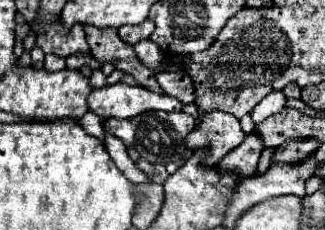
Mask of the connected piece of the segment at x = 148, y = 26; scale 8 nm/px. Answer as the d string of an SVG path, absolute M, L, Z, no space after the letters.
M146 19L142 25L124 25L122 29L118 29L120 39L130 43L130 45L136 45L138 41L148 39L152 31L154 31L154 21L152 19Z

